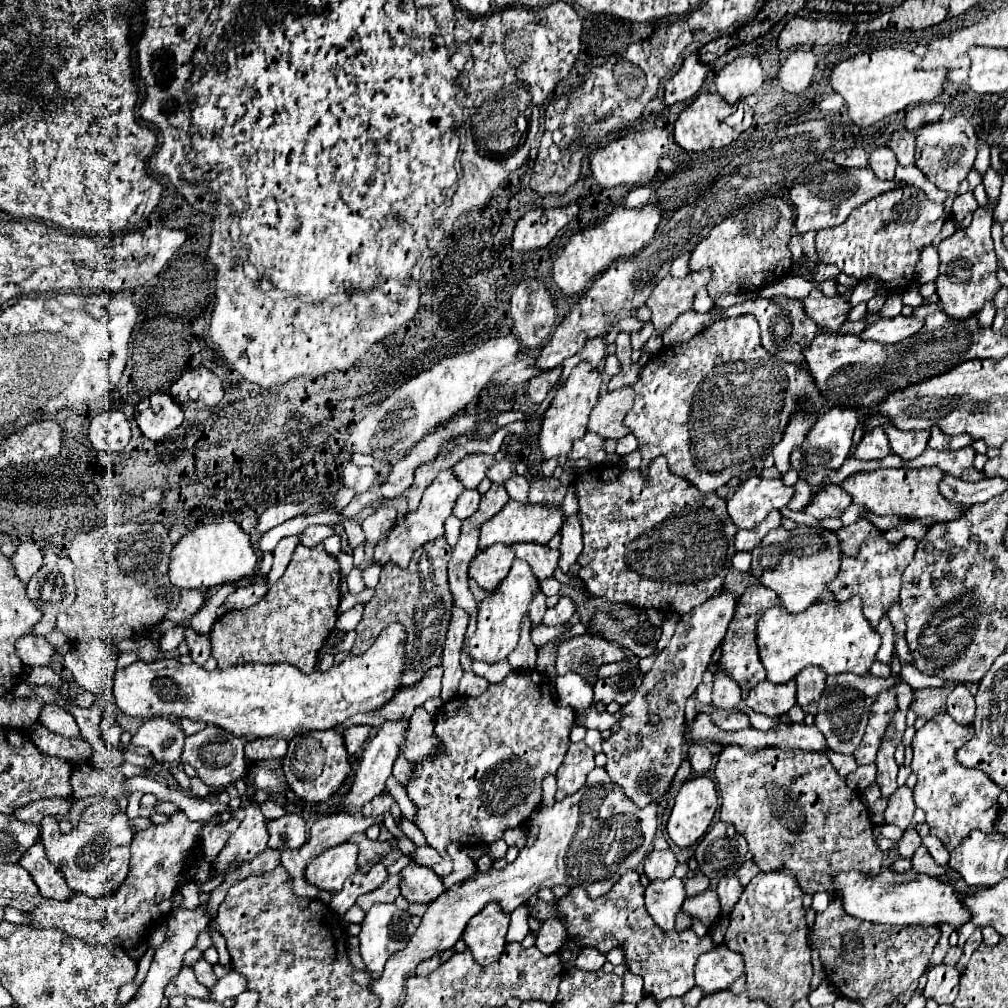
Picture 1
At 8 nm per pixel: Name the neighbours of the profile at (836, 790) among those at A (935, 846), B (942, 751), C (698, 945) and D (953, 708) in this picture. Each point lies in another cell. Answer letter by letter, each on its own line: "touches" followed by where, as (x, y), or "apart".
A: apart
B: apart
C: apart
D: apart

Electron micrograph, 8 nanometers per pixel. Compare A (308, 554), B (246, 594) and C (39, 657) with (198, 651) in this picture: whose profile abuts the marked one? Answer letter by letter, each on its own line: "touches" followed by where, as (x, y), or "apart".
A: touches (210, 644)
B: apart
C: apart

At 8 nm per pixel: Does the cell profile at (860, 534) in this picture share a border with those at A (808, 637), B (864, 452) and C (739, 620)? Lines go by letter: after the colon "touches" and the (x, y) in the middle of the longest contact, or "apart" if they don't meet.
A: apart
B: apart
C: apart

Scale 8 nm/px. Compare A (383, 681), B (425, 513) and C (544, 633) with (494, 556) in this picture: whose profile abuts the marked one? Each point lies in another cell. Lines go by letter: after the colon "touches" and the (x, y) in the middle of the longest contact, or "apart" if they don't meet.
A: apart
B: apart
C: apart

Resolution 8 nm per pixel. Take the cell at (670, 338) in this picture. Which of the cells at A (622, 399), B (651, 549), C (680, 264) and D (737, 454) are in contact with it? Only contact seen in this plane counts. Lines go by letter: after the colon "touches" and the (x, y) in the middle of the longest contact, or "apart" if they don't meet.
A: apart
B: apart
C: apart
D: touches (694, 335)

